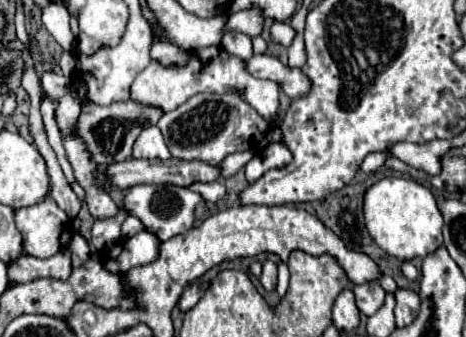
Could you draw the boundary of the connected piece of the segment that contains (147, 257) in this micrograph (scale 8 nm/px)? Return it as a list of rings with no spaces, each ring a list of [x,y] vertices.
[[[141,230],[133,238],[121,240],[109,250],[111,260],[103,260],[103,266],[113,274],[125,274],[133,266],[149,264],[157,258],[159,238],[149,230]]]

